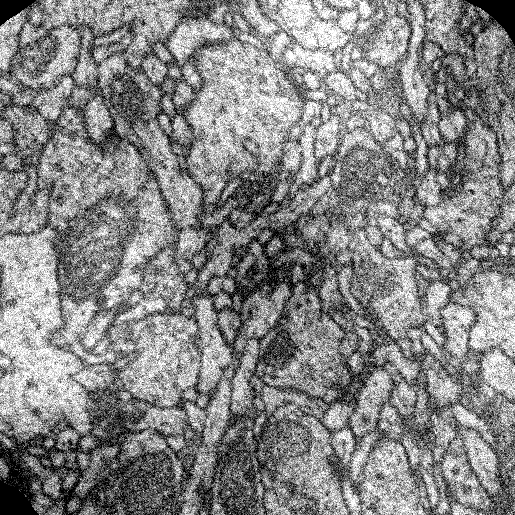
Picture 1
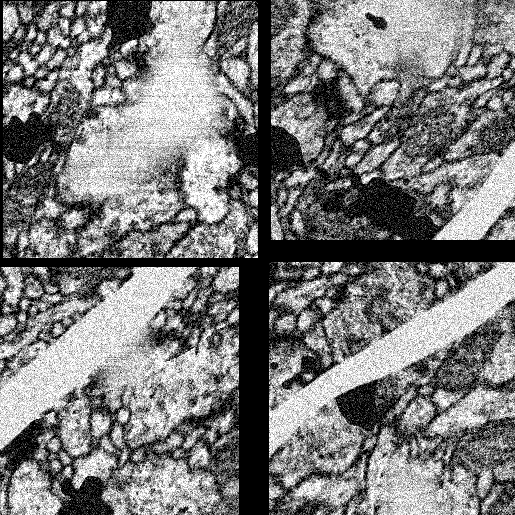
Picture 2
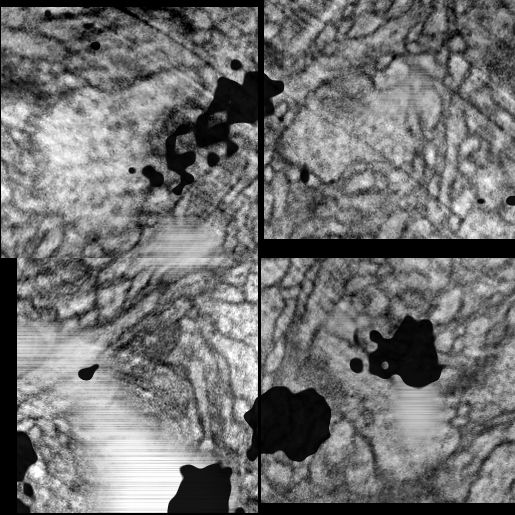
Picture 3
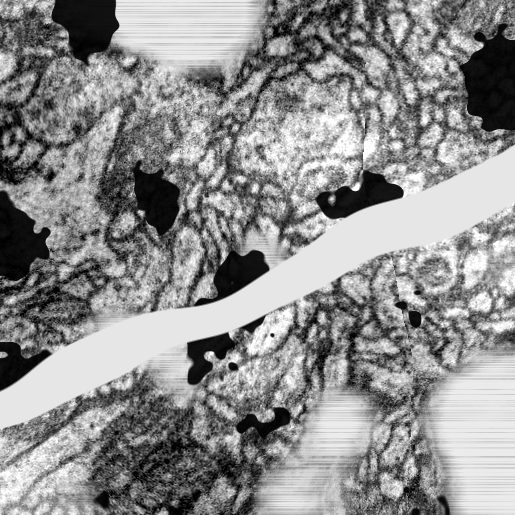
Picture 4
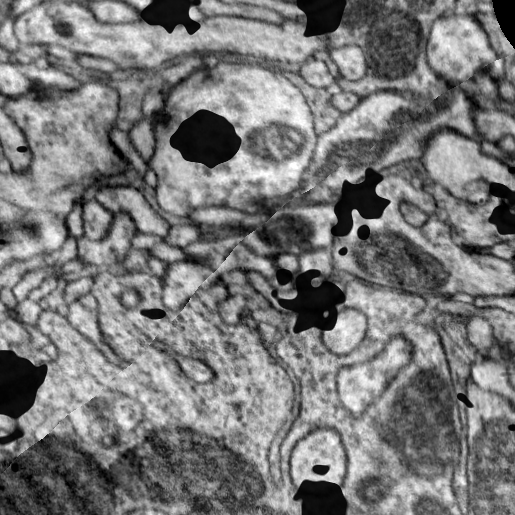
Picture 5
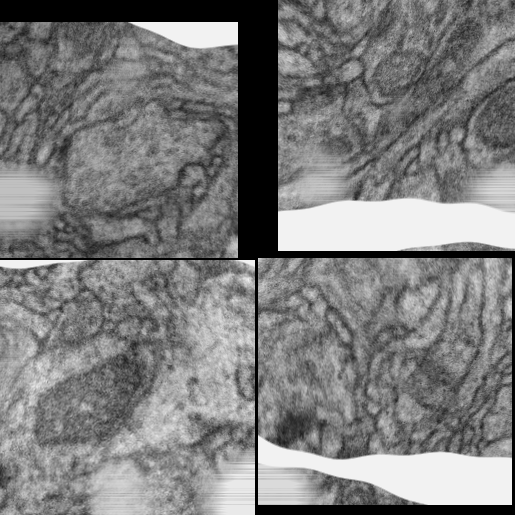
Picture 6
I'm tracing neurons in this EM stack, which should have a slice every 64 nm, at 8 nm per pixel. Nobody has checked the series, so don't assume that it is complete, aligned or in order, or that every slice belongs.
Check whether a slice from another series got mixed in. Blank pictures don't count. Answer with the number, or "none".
5

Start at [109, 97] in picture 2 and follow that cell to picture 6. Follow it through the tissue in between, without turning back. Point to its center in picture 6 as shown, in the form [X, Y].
[125, 107]

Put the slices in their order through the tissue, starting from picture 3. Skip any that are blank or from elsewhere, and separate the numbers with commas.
3, 4, 6, 1, 2

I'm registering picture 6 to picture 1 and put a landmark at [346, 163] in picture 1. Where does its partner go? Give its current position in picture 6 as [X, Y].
[93, 54]

